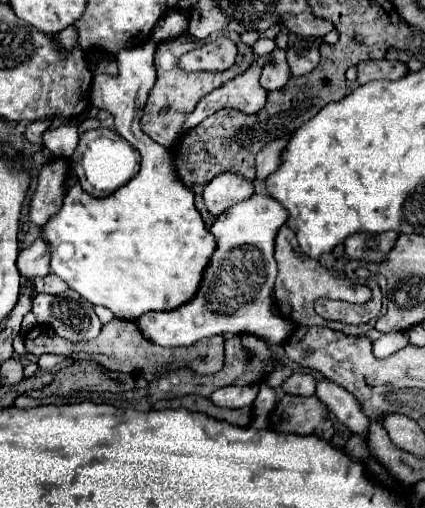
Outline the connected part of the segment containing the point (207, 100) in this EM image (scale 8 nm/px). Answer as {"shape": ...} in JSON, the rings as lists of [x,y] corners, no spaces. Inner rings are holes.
{"shape":[[[254,63],[244,71],[240,77],[226,81],[222,87],[214,89],[210,95],[202,97],[198,107],[188,115],[184,123],[184,131],[196,127],[200,121],[210,117],[212,113],[232,107],[242,113],[256,113],[266,105],[266,89],[260,87],[258,83],[260,77],[260,67]]]}

